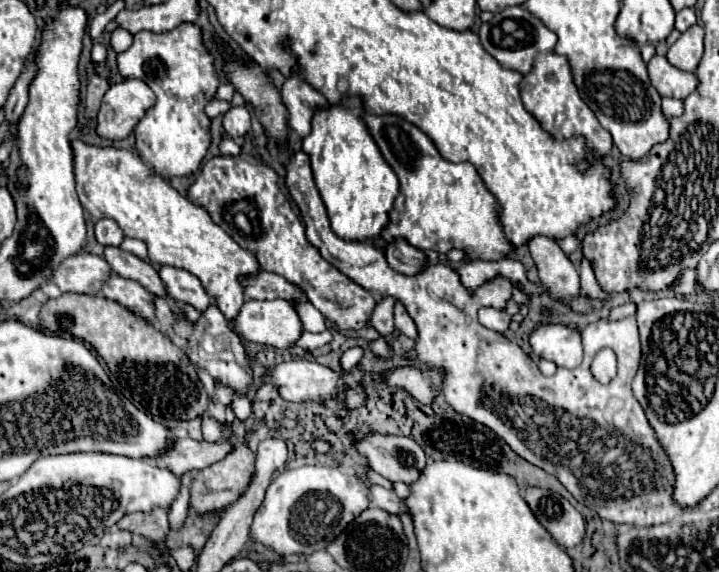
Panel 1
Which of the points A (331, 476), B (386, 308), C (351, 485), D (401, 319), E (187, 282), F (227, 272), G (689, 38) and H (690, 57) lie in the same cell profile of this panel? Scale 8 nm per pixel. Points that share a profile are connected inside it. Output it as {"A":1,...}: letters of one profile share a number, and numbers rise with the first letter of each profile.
{"A":1,"B":2,"C":1,"D":3,"E":4,"F":5,"G":6,"H":6}

